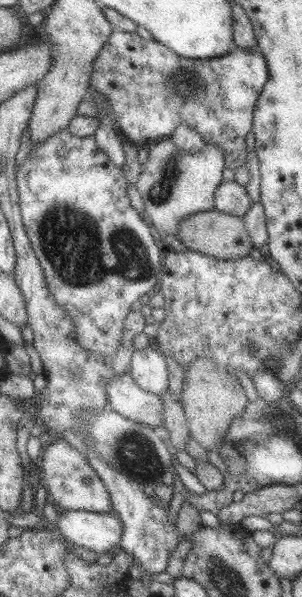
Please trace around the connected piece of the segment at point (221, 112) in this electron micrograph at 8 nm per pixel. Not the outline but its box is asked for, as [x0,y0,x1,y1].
[89,28,269,170]

